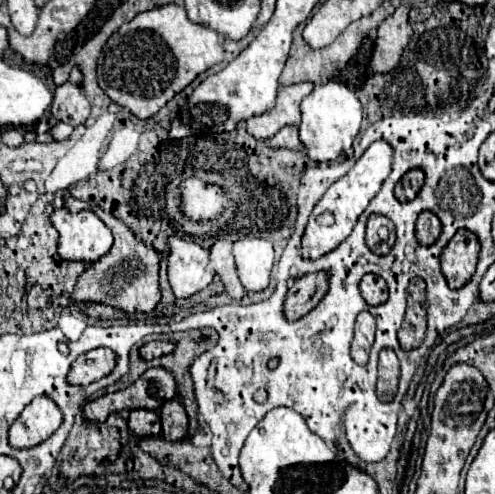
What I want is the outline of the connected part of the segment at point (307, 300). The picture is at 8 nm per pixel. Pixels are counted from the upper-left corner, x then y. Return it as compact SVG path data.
M316 271L300 277L286 295L284 301L284 313L286 319L294 321L308 311L312 311L320 299L328 293L328 271Z

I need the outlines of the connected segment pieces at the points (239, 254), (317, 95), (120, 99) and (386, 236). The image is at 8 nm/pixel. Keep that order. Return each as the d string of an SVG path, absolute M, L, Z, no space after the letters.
M242 239L234 243L238 277L246 291L264 291L270 283L274 247L266 239Z
M328 81L326 85L318 85L314 87L314 91L302 101L300 105L302 109L302 123L300 123L300 141L302 145L308 149L310 159L317 163L326 162L326 166L338 163L338 157L350 149L353 145L354 137L360 131L360 123L362 123L362 103L358 101L358 97L340 81Z
M166 5L136 15L106 41L104 57L100 55L98 61L98 85L114 103L130 109L138 119L150 119L222 57L222 37L216 31L190 23L184 7Z
M370 215L366 225L366 245L376 255L388 255L396 241L394 223L384 215Z

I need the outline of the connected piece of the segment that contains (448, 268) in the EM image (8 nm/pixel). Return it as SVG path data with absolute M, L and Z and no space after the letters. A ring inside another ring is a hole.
M460 229L444 247L440 255L440 265L450 289L460 289L470 281L478 263L478 253L478 237L468 229Z

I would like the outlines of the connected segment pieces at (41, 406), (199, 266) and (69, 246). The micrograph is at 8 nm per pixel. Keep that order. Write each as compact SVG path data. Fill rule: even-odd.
M40 395L32 399L20 417L10 427L10 445L16 449L30 449L52 437L62 423L62 411L48 399Z
M178 235L170 237L168 245L168 281L176 297L190 297L212 283L216 273L202 245Z
M66 207L50 215L50 223L60 233L58 255L66 261L98 261L112 247L112 231L92 211L70 213Z

